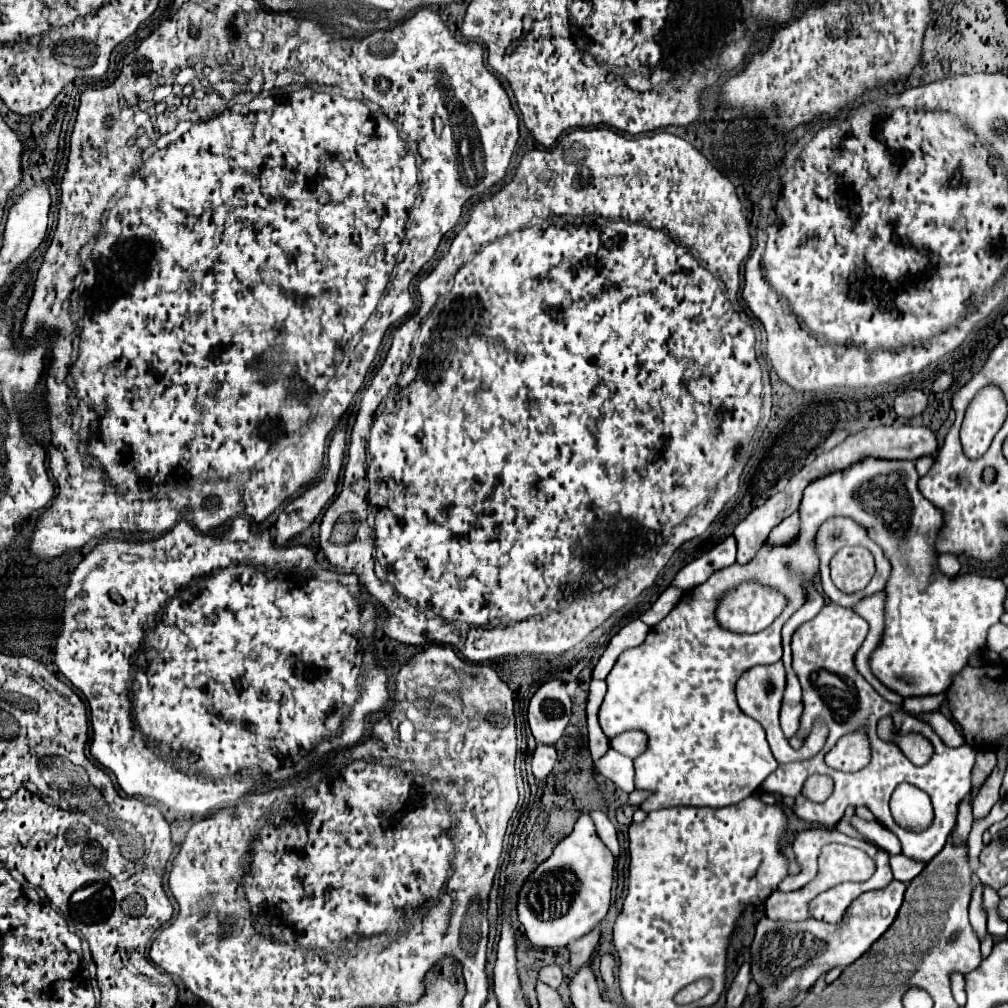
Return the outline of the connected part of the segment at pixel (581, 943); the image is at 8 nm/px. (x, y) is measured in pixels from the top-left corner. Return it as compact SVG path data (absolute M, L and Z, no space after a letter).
M596 926L590 934L582 936L578 942L572 942L568 946L568 952L570 952L570 968L574 968L574 970L582 968L590 960L592 952L596 950L598 940L600 940L600 926Z

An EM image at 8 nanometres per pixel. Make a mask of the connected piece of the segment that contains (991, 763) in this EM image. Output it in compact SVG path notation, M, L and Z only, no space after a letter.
M978 751L976 755L976 764L972 769L971 783L974 786L982 784L986 780L986 776L991 774L997 764L997 757L995 754L984 754Z

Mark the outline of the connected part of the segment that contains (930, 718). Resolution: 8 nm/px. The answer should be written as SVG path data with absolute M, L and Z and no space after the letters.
M938 710L936 712L926 712L926 714L916 714L924 724L928 724L944 744L948 744L950 748L958 748L964 744L964 736L956 730L956 726L944 718Z

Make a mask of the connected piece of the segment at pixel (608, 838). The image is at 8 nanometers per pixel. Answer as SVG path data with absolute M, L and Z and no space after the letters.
M594 810L590 812L594 824L596 824L596 830L598 830L598 836L602 838L602 842L608 846L608 850L618 858L618 852L620 852L620 846L618 846L618 836L616 836L616 828L614 824L608 820L608 816L600 810Z

